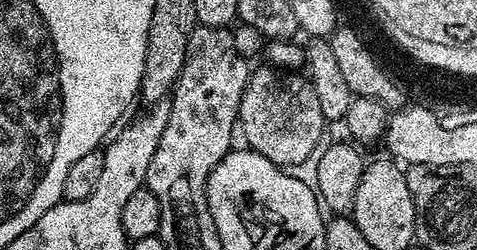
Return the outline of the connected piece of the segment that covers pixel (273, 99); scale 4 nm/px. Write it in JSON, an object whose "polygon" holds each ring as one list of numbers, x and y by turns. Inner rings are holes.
{"polygon":[[272,65,264,66,256,71,254,68,247,76,237,127,241,135,243,131,243,139,247,142,244,144,250,150,261,153,261,157,273,161,278,167,295,169,298,163,305,162,307,158,310,160,320,146,319,138,325,126,321,105,306,74]]}

